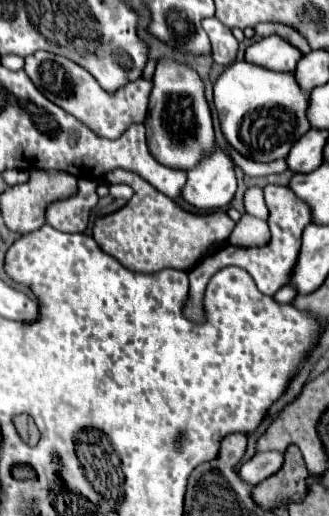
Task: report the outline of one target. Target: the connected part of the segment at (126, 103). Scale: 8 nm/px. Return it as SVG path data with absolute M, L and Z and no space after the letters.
M37 51L31 57L25 57L25 73L33 81L33 85L55 105L83 121L91 131L95 131L101 137L107 139L117 139L129 125L133 123L143 123L149 107L149 93L153 89L151 79L139 77L137 81L127 83L115 93L103 91L99 83L93 79L89 71L79 67L77 63L55 55L47 51Z

